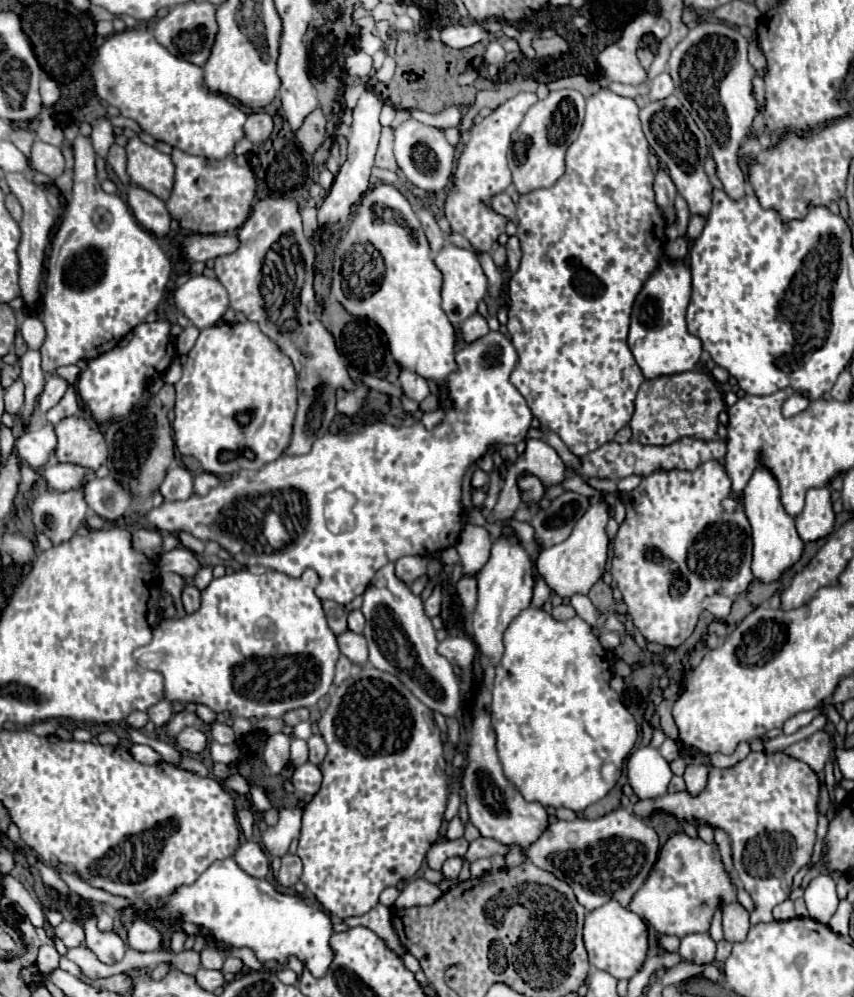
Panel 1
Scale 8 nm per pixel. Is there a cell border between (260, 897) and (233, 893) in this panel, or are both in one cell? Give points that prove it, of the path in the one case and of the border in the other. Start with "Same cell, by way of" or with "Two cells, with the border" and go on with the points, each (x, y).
Same cell, by way of (250, 899)

